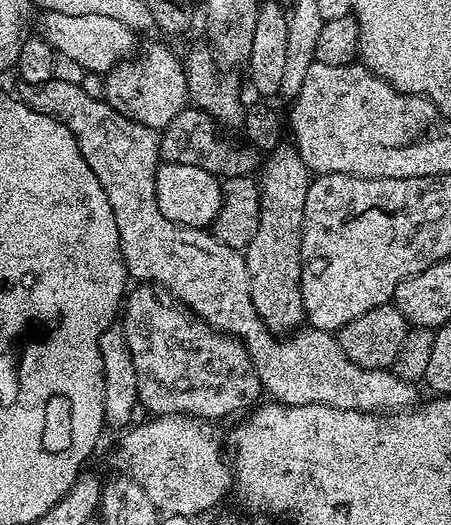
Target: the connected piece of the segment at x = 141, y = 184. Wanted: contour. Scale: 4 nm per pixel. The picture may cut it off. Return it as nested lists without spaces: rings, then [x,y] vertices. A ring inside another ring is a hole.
[[[62,77],[50,79],[41,85],[20,82],[18,86],[17,98],[25,105],[29,105],[29,109],[60,119],[67,126],[69,133],[73,133],[77,141],[77,149],[81,149],[81,157],[89,161],[89,169],[93,169],[97,181],[101,181],[101,189],[105,189],[105,197],[109,197],[109,209],[113,209],[113,221],[117,221],[119,244],[128,276],[140,284],[163,288],[188,311],[205,320],[209,326],[238,339],[246,347],[253,361],[263,391],[271,394],[268,396],[274,402],[283,403],[287,407],[329,405],[333,409],[376,413],[406,411],[420,402],[420,388],[397,377],[394,370],[365,369],[349,361],[349,357],[345,357],[345,353],[339,348],[338,338],[332,332],[319,331],[307,325],[286,337],[280,337],[264,325],[257,309],[253,309],[246,258],[240,252],[229,249],[229,245],[221,245],[221,241],[217,241],[214,234],[198,227],[183,227],[180,223],[169,221],[169,217],[165,217],[165,213],[157,209],[155,175],[159,172],[161,160],[160,132],[156,128],[129,121],[129,117],[117,113],[117,109],[109,106],[106,99],[89,97],[78,82],[70,83]]]

